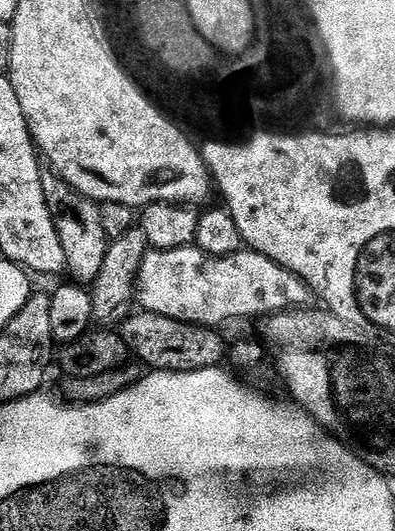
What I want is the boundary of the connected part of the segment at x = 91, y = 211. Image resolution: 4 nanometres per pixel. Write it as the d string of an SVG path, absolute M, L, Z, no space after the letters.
M45 179L42 188L50 213L56 217L55 228L66 259L66 274L69 273L72 277L70 280L76 284L91 285L101 271L109 244L102 228L99 206L94 200L72 190L63 180L52 180Z

